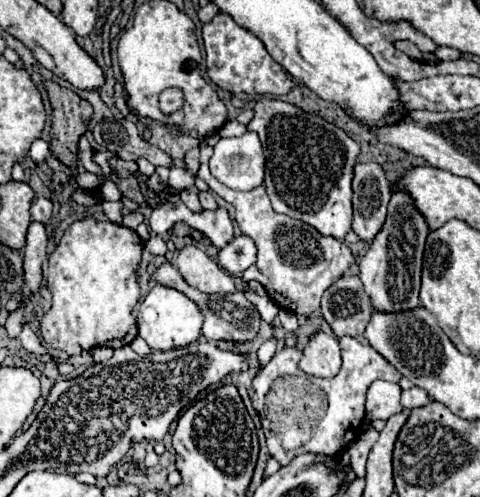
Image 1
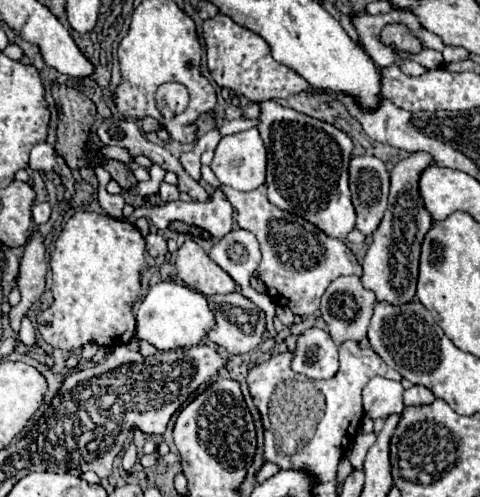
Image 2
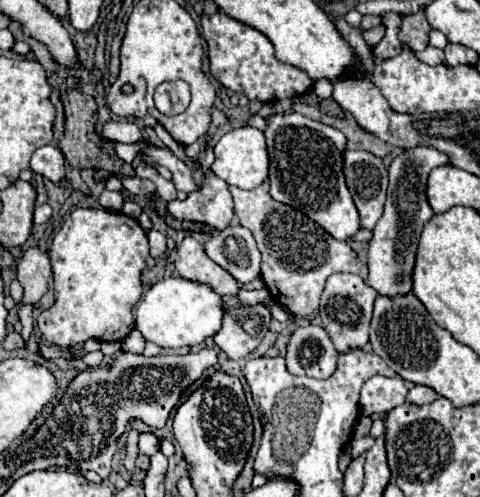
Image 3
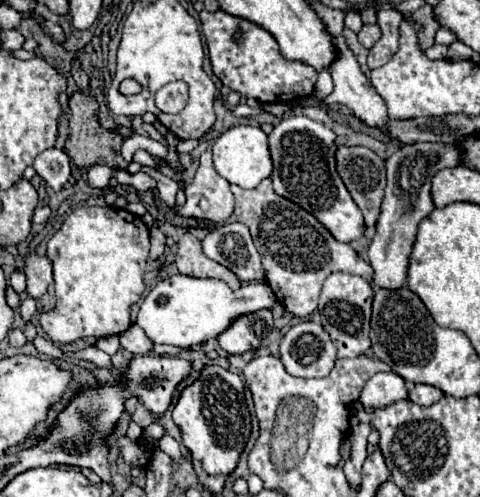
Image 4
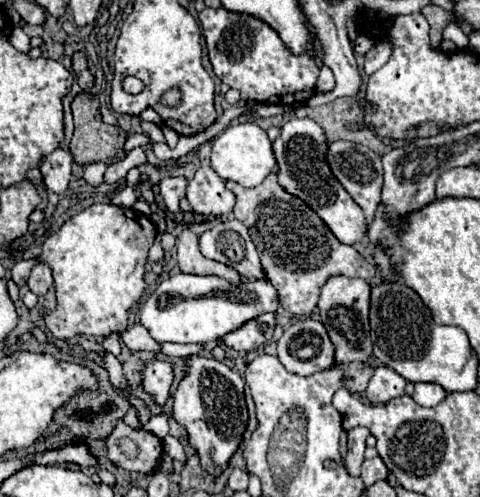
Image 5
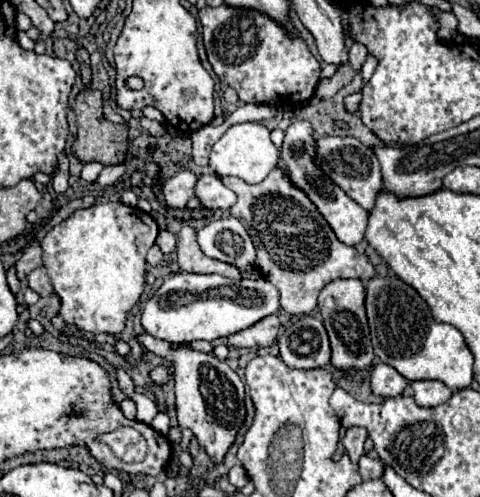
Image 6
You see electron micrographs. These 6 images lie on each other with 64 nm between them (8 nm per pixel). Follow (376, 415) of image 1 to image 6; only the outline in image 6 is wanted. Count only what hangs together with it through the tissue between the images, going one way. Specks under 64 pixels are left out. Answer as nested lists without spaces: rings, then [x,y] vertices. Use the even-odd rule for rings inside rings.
[[[376,362],[376,366],[372,368],[372,392],[376,396],[382,396],[382,398],[398,396],[404,392],[406,386],[408,386],[408,380],[392,366],[384,362]]]

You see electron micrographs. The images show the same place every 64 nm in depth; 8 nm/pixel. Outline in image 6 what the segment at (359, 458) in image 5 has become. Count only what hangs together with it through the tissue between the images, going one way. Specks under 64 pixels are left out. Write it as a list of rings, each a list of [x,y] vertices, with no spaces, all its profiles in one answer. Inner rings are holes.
[[[348,428],[344,438],[342,438],[342,444],[346,448],[346,452],[350,454],[350,460],[352,462],[358,462],[360,456],[364,454],[364,440],[368,438],[368,432],[364,428]]]

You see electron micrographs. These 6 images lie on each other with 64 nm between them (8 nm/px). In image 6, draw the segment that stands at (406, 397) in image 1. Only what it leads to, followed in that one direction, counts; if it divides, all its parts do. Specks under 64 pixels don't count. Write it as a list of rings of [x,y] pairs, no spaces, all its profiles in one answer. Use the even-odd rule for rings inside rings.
[[[418,380],[410,382],[414,388],[414,400],[418,406],[438,406],[450,400],[452,390],[440,380]]]

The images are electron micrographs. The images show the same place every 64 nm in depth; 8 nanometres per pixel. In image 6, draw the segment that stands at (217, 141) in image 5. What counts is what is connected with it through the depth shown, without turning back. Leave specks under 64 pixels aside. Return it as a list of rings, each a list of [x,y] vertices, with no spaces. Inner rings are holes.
[[[256,122],[230,126],[222,134],[222,138],[212,146],[210,152],[210,168],[218,176],[238,176],[248,184],[262,182],[278,166],[278,160],[280,160],[280,152],[270,140],[270,130],[264,124],[256,124]]]

